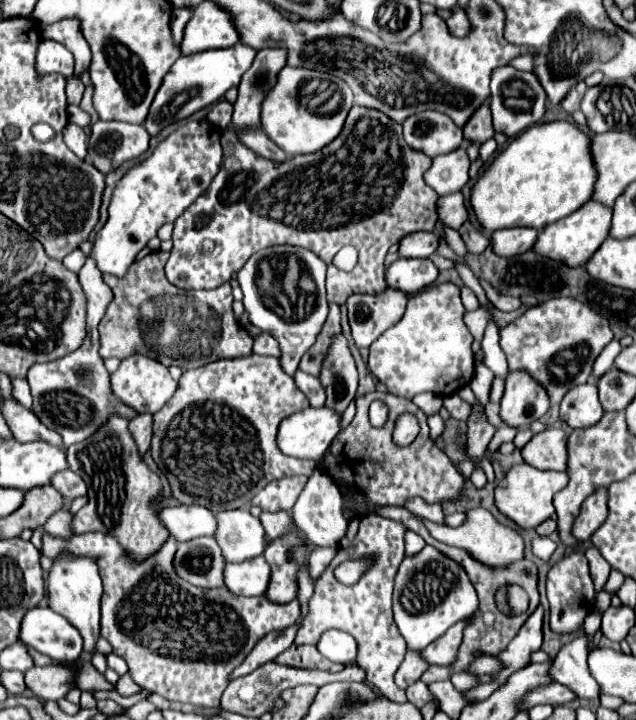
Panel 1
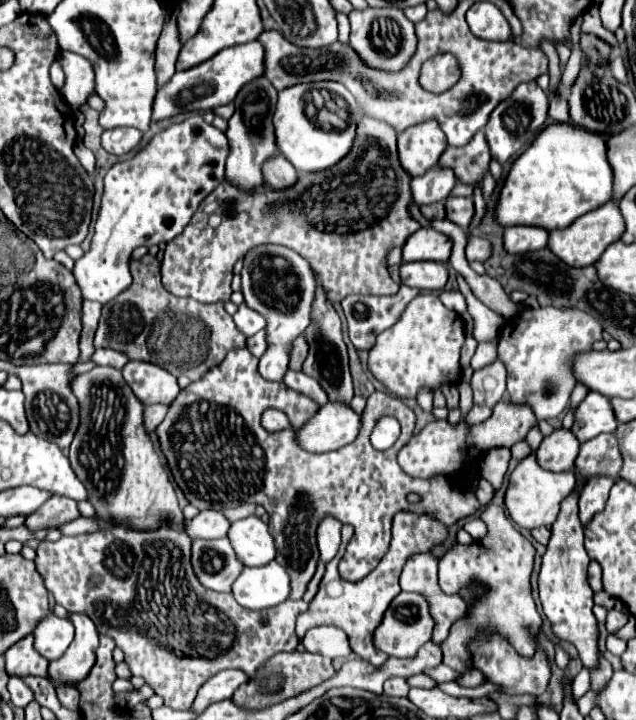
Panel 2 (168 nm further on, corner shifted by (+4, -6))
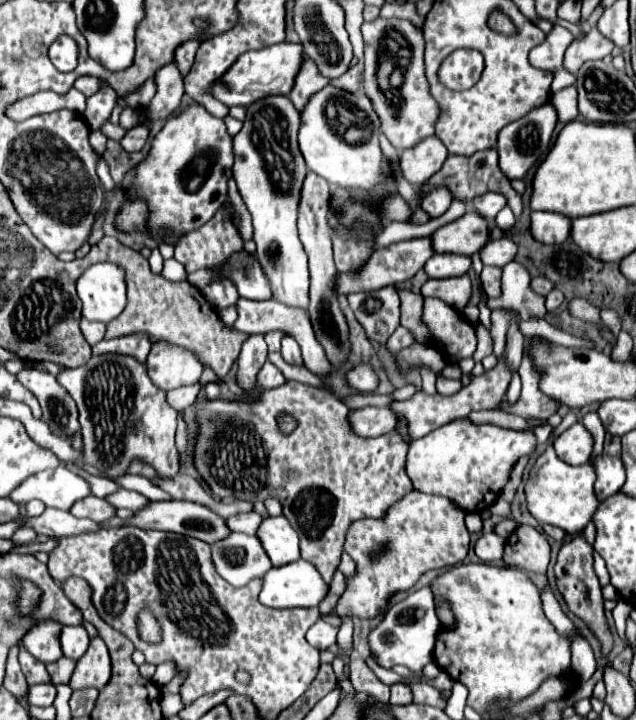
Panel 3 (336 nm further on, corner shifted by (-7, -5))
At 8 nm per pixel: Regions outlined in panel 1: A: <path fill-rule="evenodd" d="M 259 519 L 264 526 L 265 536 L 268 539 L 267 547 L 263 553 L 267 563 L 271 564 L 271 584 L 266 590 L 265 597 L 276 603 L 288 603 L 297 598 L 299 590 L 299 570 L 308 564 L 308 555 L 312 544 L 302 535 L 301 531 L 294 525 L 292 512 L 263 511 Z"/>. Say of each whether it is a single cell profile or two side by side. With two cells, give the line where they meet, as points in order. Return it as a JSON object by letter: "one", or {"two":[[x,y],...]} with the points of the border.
{"A":{"two":[[293,525],[283,534],[268,540]]}}

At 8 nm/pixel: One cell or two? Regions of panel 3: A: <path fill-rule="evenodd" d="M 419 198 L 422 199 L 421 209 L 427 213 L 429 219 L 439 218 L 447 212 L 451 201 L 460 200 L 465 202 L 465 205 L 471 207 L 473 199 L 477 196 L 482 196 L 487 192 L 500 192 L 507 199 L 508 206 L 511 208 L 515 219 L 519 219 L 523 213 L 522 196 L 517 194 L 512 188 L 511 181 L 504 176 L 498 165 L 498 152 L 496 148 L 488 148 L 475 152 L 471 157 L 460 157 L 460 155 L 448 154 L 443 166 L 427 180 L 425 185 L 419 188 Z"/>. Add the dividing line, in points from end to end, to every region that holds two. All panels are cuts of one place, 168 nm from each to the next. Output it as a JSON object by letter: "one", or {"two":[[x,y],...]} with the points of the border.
{"A":{"two":[[452,198],[446,187],[435,186],[423,199]]}}

